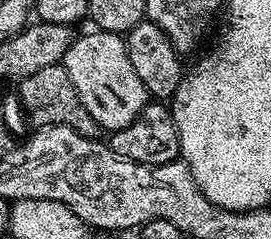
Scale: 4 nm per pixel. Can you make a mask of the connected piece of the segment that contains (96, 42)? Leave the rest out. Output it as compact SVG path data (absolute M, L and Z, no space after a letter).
M92 30L89 36L77 35L70 50L66 50L62 63L78 90L78 98L82 98L82 106L90 110L101 129L125 128L149 103L150 97L142 86L142 78L138 78L134 66L130 66L127 43L115 32Z

